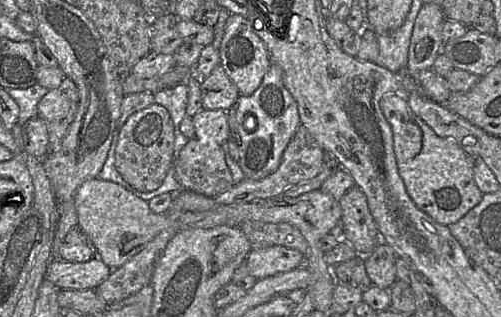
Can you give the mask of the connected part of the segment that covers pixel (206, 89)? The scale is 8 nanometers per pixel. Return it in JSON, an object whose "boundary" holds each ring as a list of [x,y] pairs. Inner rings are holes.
{"boundary":[[[221,65],[200,83],[204,109],[228,111],[241,95]]]}

